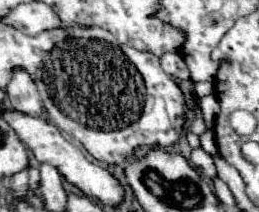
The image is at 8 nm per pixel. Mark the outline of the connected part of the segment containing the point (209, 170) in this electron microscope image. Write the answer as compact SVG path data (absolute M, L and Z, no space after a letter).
M200 146L200 148L194 148L190 158L192 158L192 164L194 164L204 176L208 176L208 178L214 178L214 176L216 176L214 158L212 158L212 154L208 154L202 146Z

